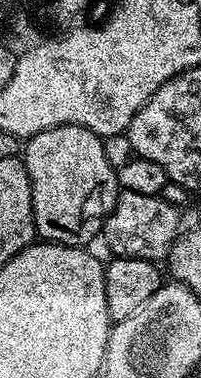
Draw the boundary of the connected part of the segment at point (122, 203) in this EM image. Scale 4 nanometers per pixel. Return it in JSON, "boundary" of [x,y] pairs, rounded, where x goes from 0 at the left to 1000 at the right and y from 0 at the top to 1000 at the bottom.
{"boundary":[[[597,505],[572,545],[502,601],[502,624],[567,680],[672,683],[801,693],[836,680],[905,601],[896,553],[786,519]]]}

